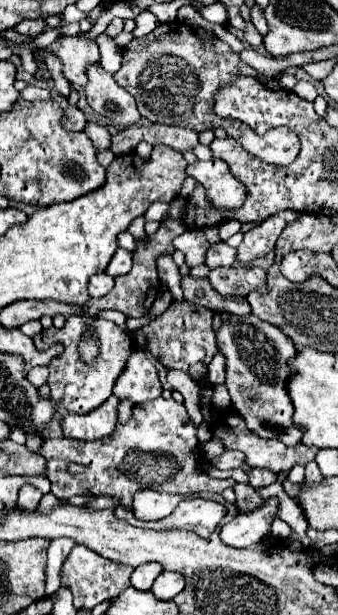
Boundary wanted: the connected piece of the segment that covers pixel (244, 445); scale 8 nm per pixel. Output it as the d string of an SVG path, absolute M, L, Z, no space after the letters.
M228 410L226 416L224 416L224 420L222 420L218 426L212 428L212 434L222 440L222 444L224 444L226 450L240 450L240 452L246 456L246 464L248 464L250 468L268 468L268 470L274 470L276 474L278 474L278 472L284 472L284 470L290 470L290 468L296 466L296 464L308 464L308 462L312 462L314 456L316 456L316 452L318 452L318 448L314 448L314 446L304 446L304 444L284 446L284 444L278 442L278 440L258 438L256 434L252 434L252 432L244 426L244 422L242 422L242 418L236 414L236 410L232 410L232 412Z

